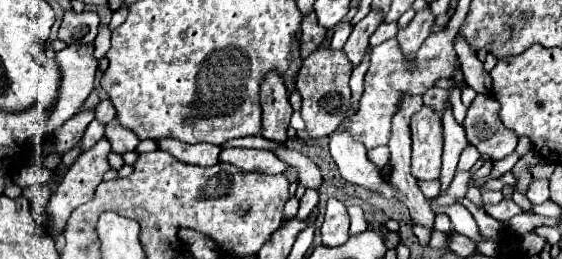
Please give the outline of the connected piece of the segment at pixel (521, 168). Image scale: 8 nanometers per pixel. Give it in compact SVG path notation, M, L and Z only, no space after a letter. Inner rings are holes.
M528 151L516 165L514 165L514 169L512 169L512 173L514 173L514 177L516 177L516 185L514 185L514 189L518 191L518 193L522 193L522 195L526 195L528 193L528 187L530 187L530 183L532 183L532 173L530 173L530 167L532 165L536 165L540 161L540 155L536 153L536 151Z

